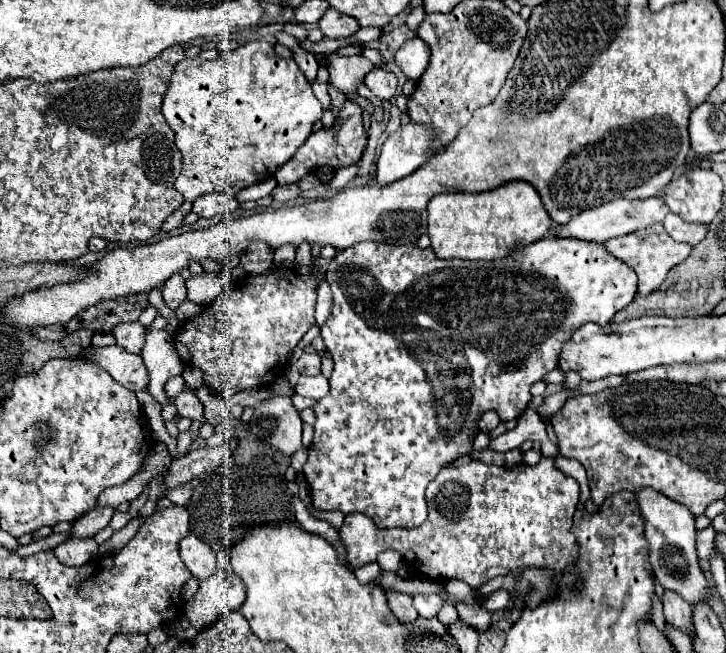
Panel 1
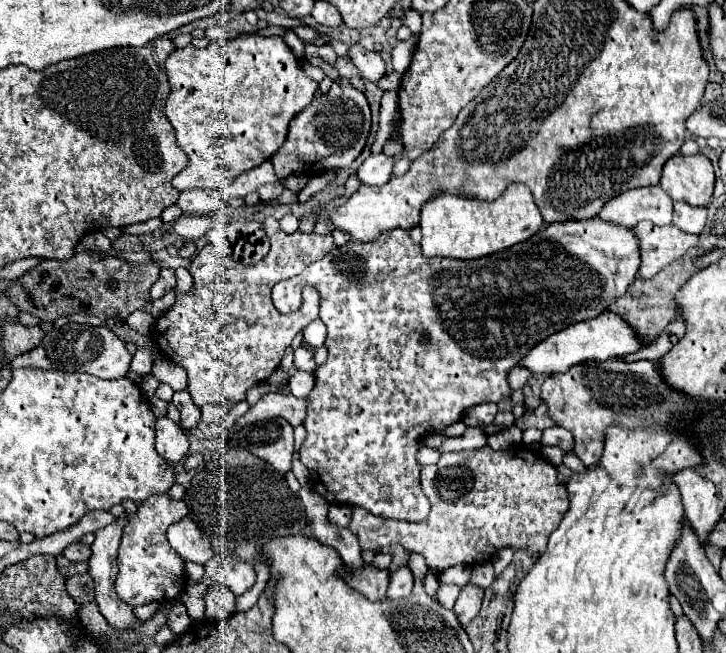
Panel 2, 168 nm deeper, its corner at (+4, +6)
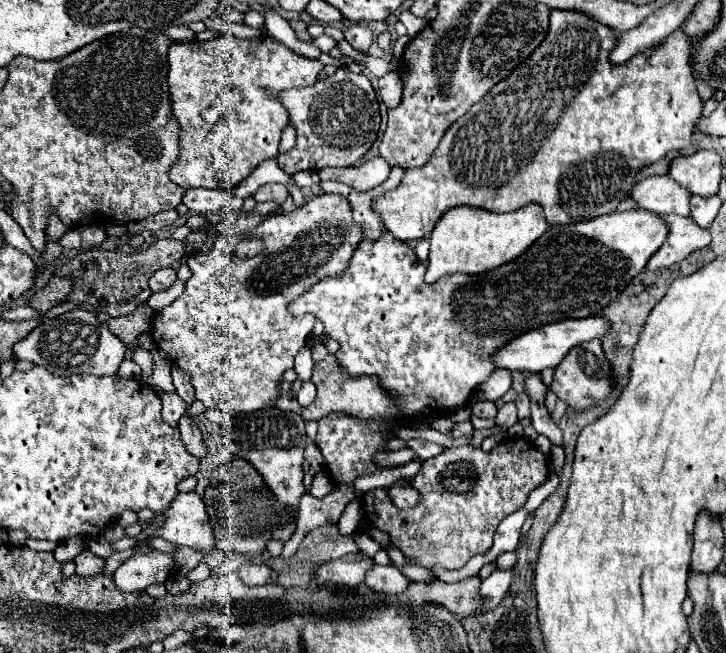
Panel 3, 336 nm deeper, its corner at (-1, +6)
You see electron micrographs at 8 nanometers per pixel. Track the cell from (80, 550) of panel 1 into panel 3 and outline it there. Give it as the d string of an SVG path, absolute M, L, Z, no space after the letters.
M84 550L82 554L76 556L74 564L76 564L76 574L78 576L96 576L104 570L106 560L100 558L100 556L94 556L90 550Z

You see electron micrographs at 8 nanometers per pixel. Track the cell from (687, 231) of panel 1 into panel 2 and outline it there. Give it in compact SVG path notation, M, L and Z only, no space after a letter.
M675 202L673 224L679 230L689 232L689 234L701 234L705 226L705 218L707 218L705 208L693 208L693 206L687 206L685 202Z

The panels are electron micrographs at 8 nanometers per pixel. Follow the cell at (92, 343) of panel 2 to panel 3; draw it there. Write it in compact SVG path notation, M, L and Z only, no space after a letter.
M70 310L56 318L44 316L40 324L14 346L14 354L20 360L30 360L56 376L72 374L94 374L106 376L116 374L120 362L124 360L126 346L114 336L106 324L98 322L96 314L88 310Z

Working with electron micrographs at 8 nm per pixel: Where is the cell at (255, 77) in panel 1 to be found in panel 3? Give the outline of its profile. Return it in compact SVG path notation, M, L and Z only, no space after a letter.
M230 34L206 42L174 42L168 62L172 114L180 124L180 154L168 176L186 190L224 188L230 192L260 162L278 156L280 136L288 124L288 110L278 100L278 92L312 86L324 68L320 60L298 56L270 36L242 40Z

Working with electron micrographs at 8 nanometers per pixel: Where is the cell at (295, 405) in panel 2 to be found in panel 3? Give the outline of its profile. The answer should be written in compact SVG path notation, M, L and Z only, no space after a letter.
M328 354L320 362L316 362L311 380L314 381L316 390L318 390L318 396L312 402L312 406L302 410L302 418L306 422L308 420L320 420L330 412L342 412L342 414L348 414L348 416L364 420L364 422L394 418L400 412L398 400L388 390L384 390L384 386L380 386L378 376L358 376L358 378L354 378L340 368L334 354Z

